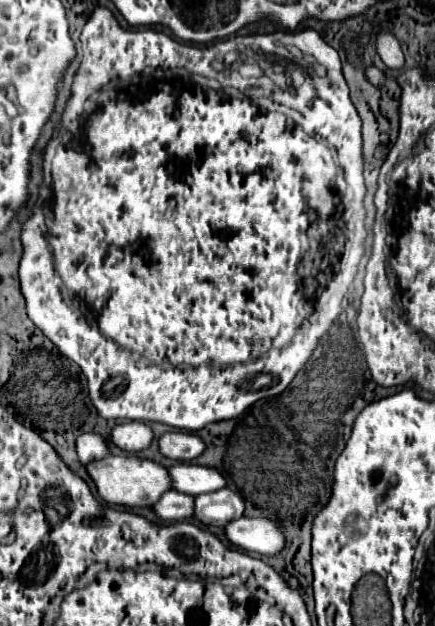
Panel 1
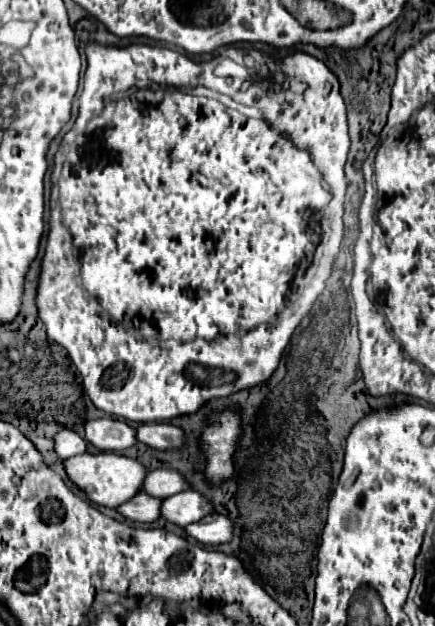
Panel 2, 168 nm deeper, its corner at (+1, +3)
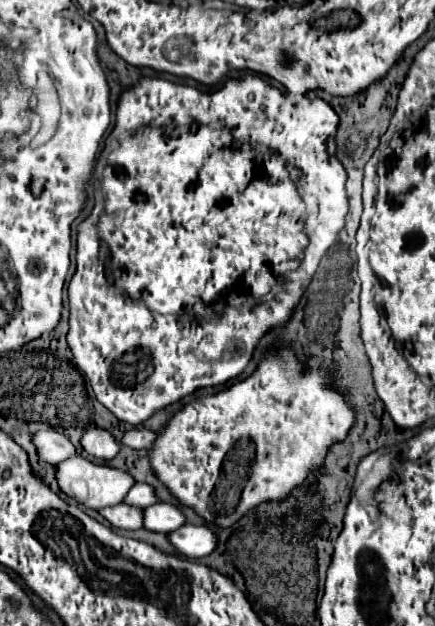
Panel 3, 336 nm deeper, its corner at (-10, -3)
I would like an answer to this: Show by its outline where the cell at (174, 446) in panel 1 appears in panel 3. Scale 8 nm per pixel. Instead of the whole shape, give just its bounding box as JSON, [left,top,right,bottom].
[121,428,157,450]

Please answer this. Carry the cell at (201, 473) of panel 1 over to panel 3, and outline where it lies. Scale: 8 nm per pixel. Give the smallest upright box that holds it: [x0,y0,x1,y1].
[125,484,159,508]

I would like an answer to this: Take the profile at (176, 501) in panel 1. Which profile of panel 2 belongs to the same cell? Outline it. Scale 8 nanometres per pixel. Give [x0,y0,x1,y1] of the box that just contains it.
[116,492,160,522]

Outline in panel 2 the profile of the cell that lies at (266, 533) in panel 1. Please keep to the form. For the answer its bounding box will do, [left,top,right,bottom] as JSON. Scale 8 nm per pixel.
[184,514,234,546]

